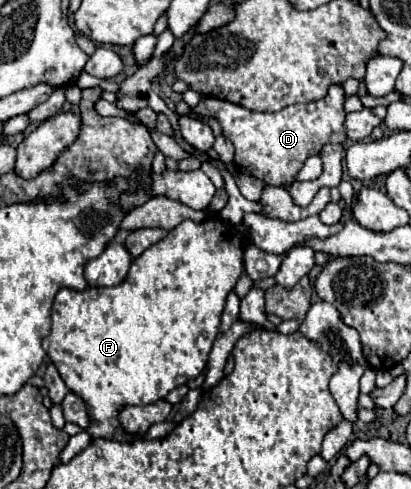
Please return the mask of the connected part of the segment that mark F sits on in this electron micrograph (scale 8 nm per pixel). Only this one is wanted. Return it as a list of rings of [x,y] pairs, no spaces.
[[[220,216],[206,218],[202,222],[182,220],[176,228],[172,228],[168,232],[166,238],[162,238],[156,244],[152,244],[152,248],[148,248],[142,256],[134,258],[134,262],[130,266],[130,272],[128,272],[128,276],[126,276],[126,280],[122,284],[110,286],[110,288],[106,288],[106,286],[102,286],[102,288],[90,286],[90,288],[86,288],[82,292],[72,290],[72,288],[62,288],[56,294],[56,300],[54,300],[54,306],[52,306],[52,332],[42,340],[42,348],[46,350],[46,354],[50,356],[54,366],[58,368],[58,372],[60,372],[62,380],[66,382],[68,390],[78,394],[88,404],[88,412],[92,416],[92,428],[88,428],[86,432],[92,438],[112,438],[112,440],[120,440],[120,442],[130,440],[130,436],[126,436],[120,430],[120,424],[118,424],[118,410],[122,406],[128,406],[128,404],[150,404],[150,402],[162,400],[176,386],[188,384],[190,380],[200,376],[200,372],[204,370],[204,366],[208,362],[208,352],[212,350],[212,344],[214,344],[214,340],[218,336],[220,318],[222,318],[222,310],[226,306],[226,298],[234,290],[238,278],[244,272],[244,248],[246,248],[246,244],[248,244],[248,238],[232,222],[228,222],[228,220],[220,218]]]

